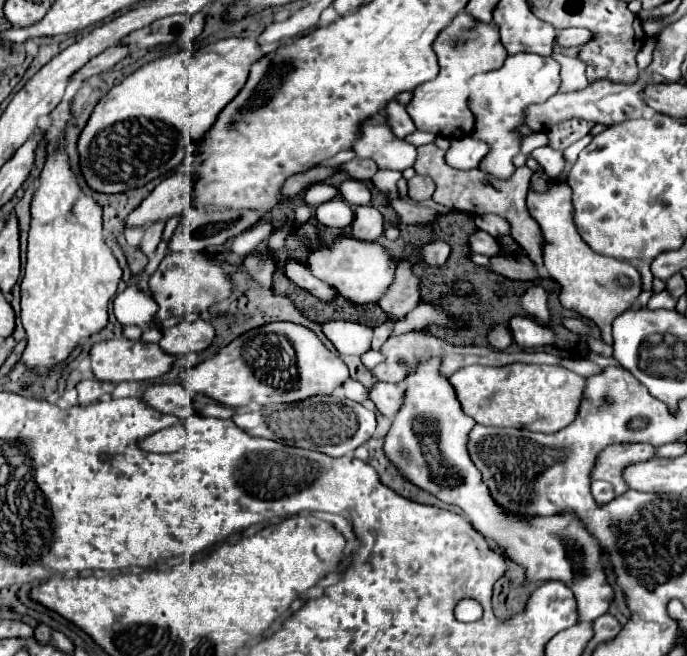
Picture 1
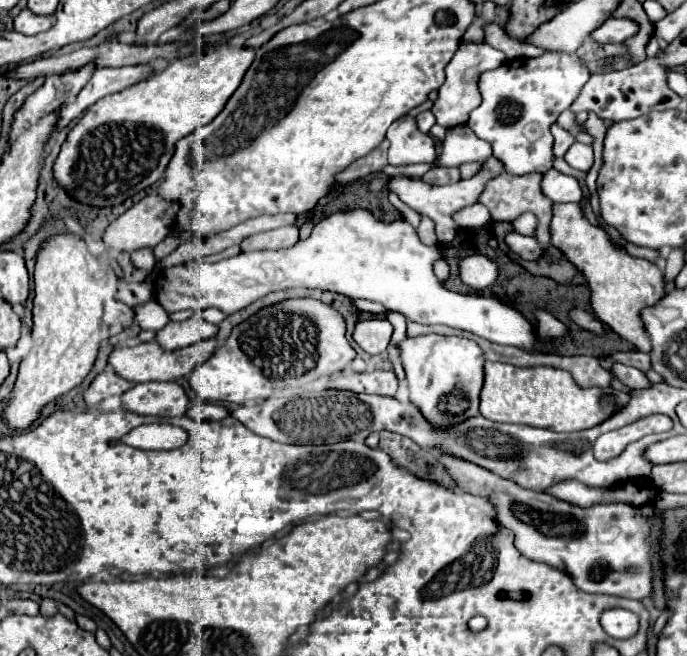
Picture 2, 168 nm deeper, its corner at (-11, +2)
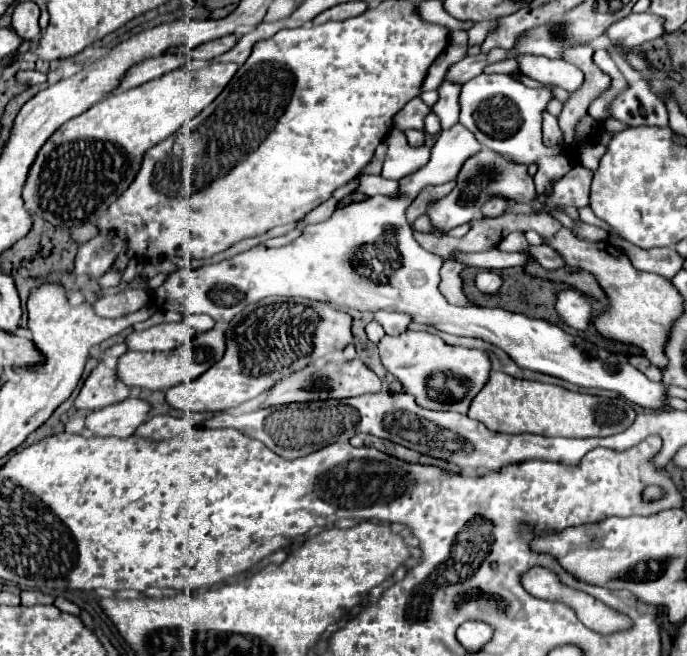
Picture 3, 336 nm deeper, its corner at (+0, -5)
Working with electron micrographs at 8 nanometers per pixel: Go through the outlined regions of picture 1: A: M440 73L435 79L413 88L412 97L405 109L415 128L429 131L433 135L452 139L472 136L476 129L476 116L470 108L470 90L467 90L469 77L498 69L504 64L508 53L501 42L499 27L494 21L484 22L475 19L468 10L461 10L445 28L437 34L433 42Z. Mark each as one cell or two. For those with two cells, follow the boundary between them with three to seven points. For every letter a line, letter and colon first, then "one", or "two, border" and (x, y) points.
A: one

